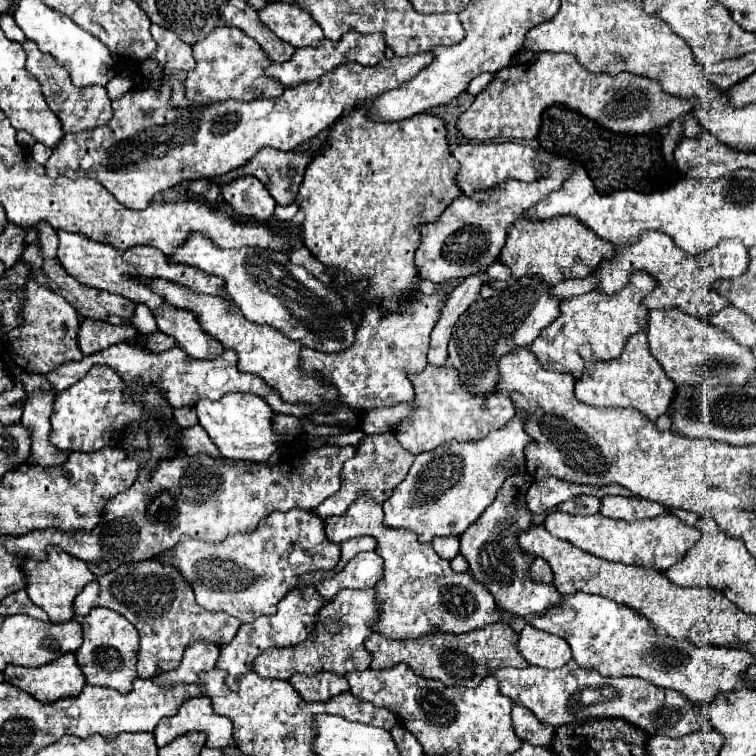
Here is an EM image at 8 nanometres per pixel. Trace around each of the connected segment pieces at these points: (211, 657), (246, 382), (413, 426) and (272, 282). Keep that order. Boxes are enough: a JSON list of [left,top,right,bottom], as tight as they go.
[[155,642,219,686],[45,344,311,418],[393,366,515,454],[169,232,357,350]]

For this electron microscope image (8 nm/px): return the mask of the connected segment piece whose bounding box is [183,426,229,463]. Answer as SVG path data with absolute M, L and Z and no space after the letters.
M193 426L193 428L183 430L183 450L185 450L187 456L203 452L203 454L209 454L213 458L219 458L219 460L229 463L227 458L221 456L221 452L211 442L211 438L207 438L207 432L201 426Z

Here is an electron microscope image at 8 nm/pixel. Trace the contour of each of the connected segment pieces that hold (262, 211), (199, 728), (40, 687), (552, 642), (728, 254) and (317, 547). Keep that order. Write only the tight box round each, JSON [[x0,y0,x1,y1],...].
[[221,176,275,224],[153,698,233,748],[3,654,85,704],[517,624,571,668],[593,230,749,320],[153,508,339,622]]

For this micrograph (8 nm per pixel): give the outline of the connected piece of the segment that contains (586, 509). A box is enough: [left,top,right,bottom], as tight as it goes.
[559,496,601,516]

